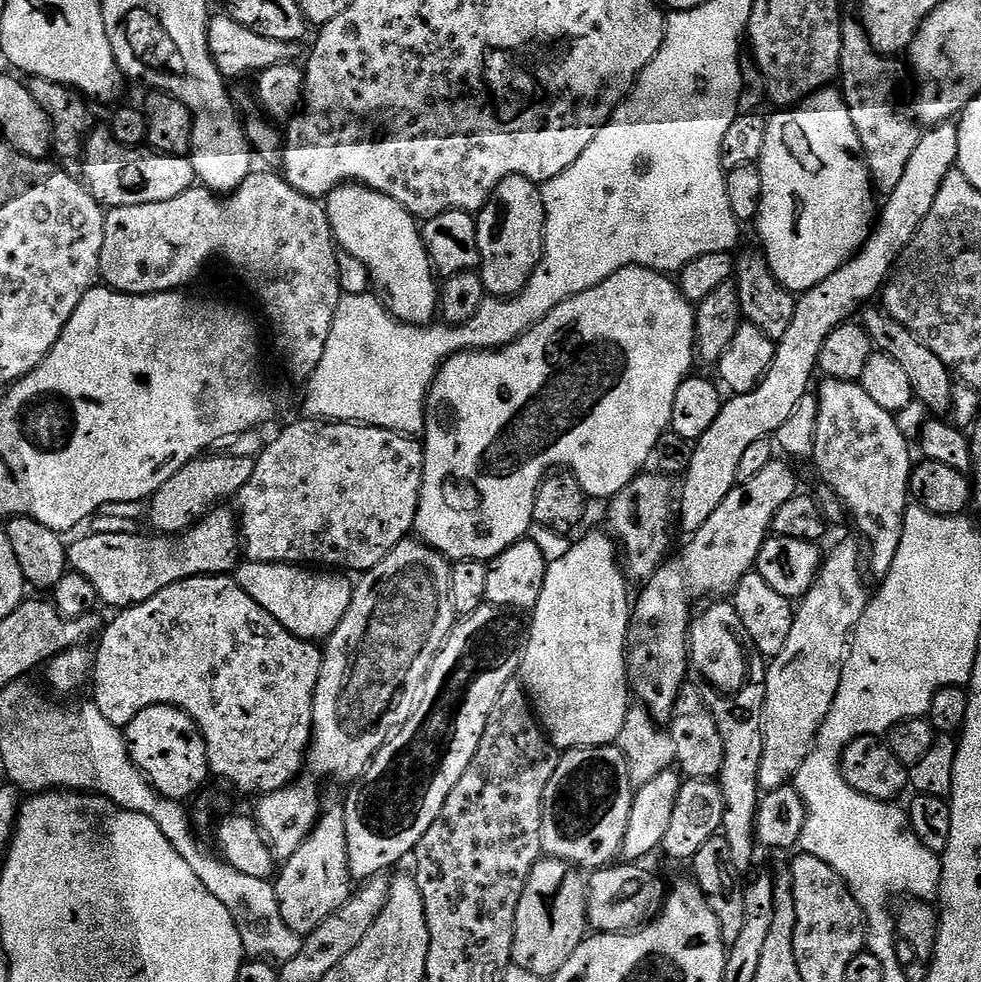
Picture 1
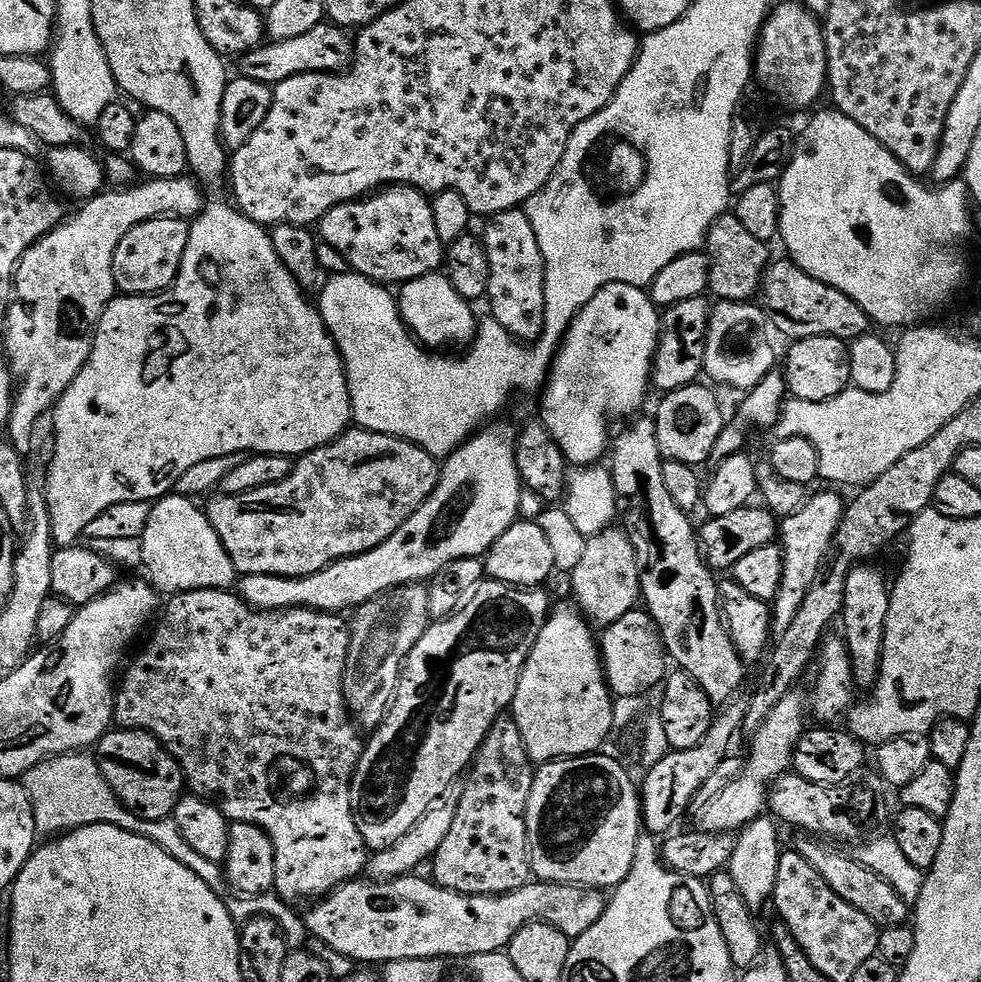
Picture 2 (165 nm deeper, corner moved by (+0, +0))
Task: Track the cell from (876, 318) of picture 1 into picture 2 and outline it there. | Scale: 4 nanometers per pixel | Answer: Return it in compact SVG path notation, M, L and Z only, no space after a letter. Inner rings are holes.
M791 258L783 259L773 259L769 263L758 293L773 329L777 328L782 335L789 336L789 341L792 342L823 336L851 342L859 336L869 335L873 322L866 310L854 302L854 298L846 298L842 290L834 290L834 286L826 286L826 282L810 278L810 274L806 274L806 270L799 268Z

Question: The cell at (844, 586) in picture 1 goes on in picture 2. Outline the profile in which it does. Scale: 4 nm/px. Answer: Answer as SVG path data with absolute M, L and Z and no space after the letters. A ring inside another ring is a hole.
M800 690L788 692L786 698L782 698L774 710L770 710L764 725L751 737L752 753L746 756L744 771L739 778L730 782L730 786L718 793L706 807L699 809L699 831L736 834L765 811L764 803L770 800L770 786L775 785L776 779L792 768L792 756L798 742L804 737L808 716L810 720L810 700Z

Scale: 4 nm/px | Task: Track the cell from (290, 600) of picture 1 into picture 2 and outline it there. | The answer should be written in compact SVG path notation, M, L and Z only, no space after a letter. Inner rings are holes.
M169 494L152 504L152 512L143 536L138 540L140 556L144 559L147 579L157 593L175 594L190 590L210 590L211 588L231 589L237 583L238 573L230 554L226 554L226 546L218 538L214 526L208 520L207 511L196 505L195 499L186 496Z

